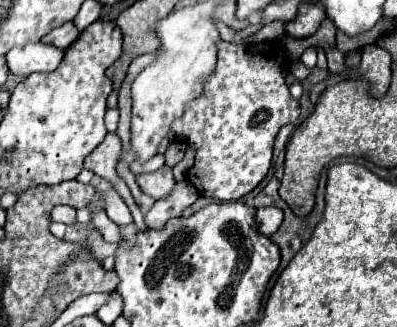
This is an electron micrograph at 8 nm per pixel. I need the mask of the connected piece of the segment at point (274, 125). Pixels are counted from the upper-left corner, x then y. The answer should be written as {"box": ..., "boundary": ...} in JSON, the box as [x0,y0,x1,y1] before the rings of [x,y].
{"box":[174,42,300,200],"boundary":[[[220,42],[218,64],[212,76],[204,80],[202,96],[192,100],[184,116],[174,122],[178,136],[196,146],[196,162],[188,170],[186,178],[192,186],[196,186],[198,194],[220,200],[238,200],[252,192],[266,176],[278,130],[284,124],[296,122],[300,114],[300,104],[292,100],[288,94],[282,66],[286,66],[286,56],[282,54],[282,48],[276,42],[242,44],[242,46],[232,42]]]}

